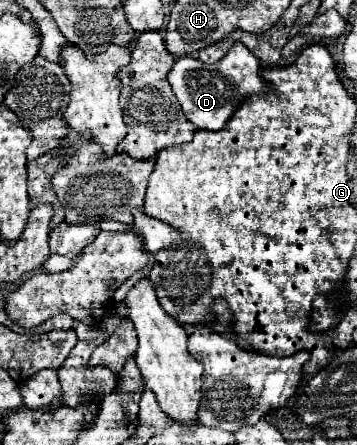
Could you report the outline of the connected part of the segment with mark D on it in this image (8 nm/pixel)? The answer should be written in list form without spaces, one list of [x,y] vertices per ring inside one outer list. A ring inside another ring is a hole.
[[[240,42],[232,44],[228,54],[214,64],[204,64],[198,58],[182,56],[168,72],[168,82],[182,106],[184,116],[202,130],[220,130],[236,112],[248,94],[266,94],[270,86],[260,78],[260,60]]]

